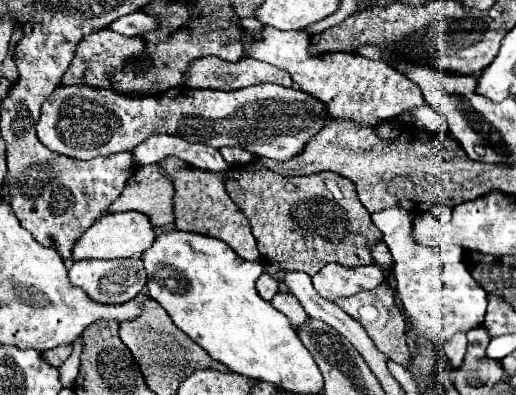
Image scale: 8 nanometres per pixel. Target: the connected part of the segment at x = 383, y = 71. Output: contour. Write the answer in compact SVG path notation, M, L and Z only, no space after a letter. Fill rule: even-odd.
M263 26L263 30L257 34L243 30L239 42L245 56L287 70L291 78L301 86L301 90L313 94L319 100L325 100L327 110L333 118L353 118L359 124L375 126L377 120L389 120L415 106L425 104L419 86L385 62L373 62L351 52L325 52L319 56L309 56L310 38L303 30L283 31L273 26Z

